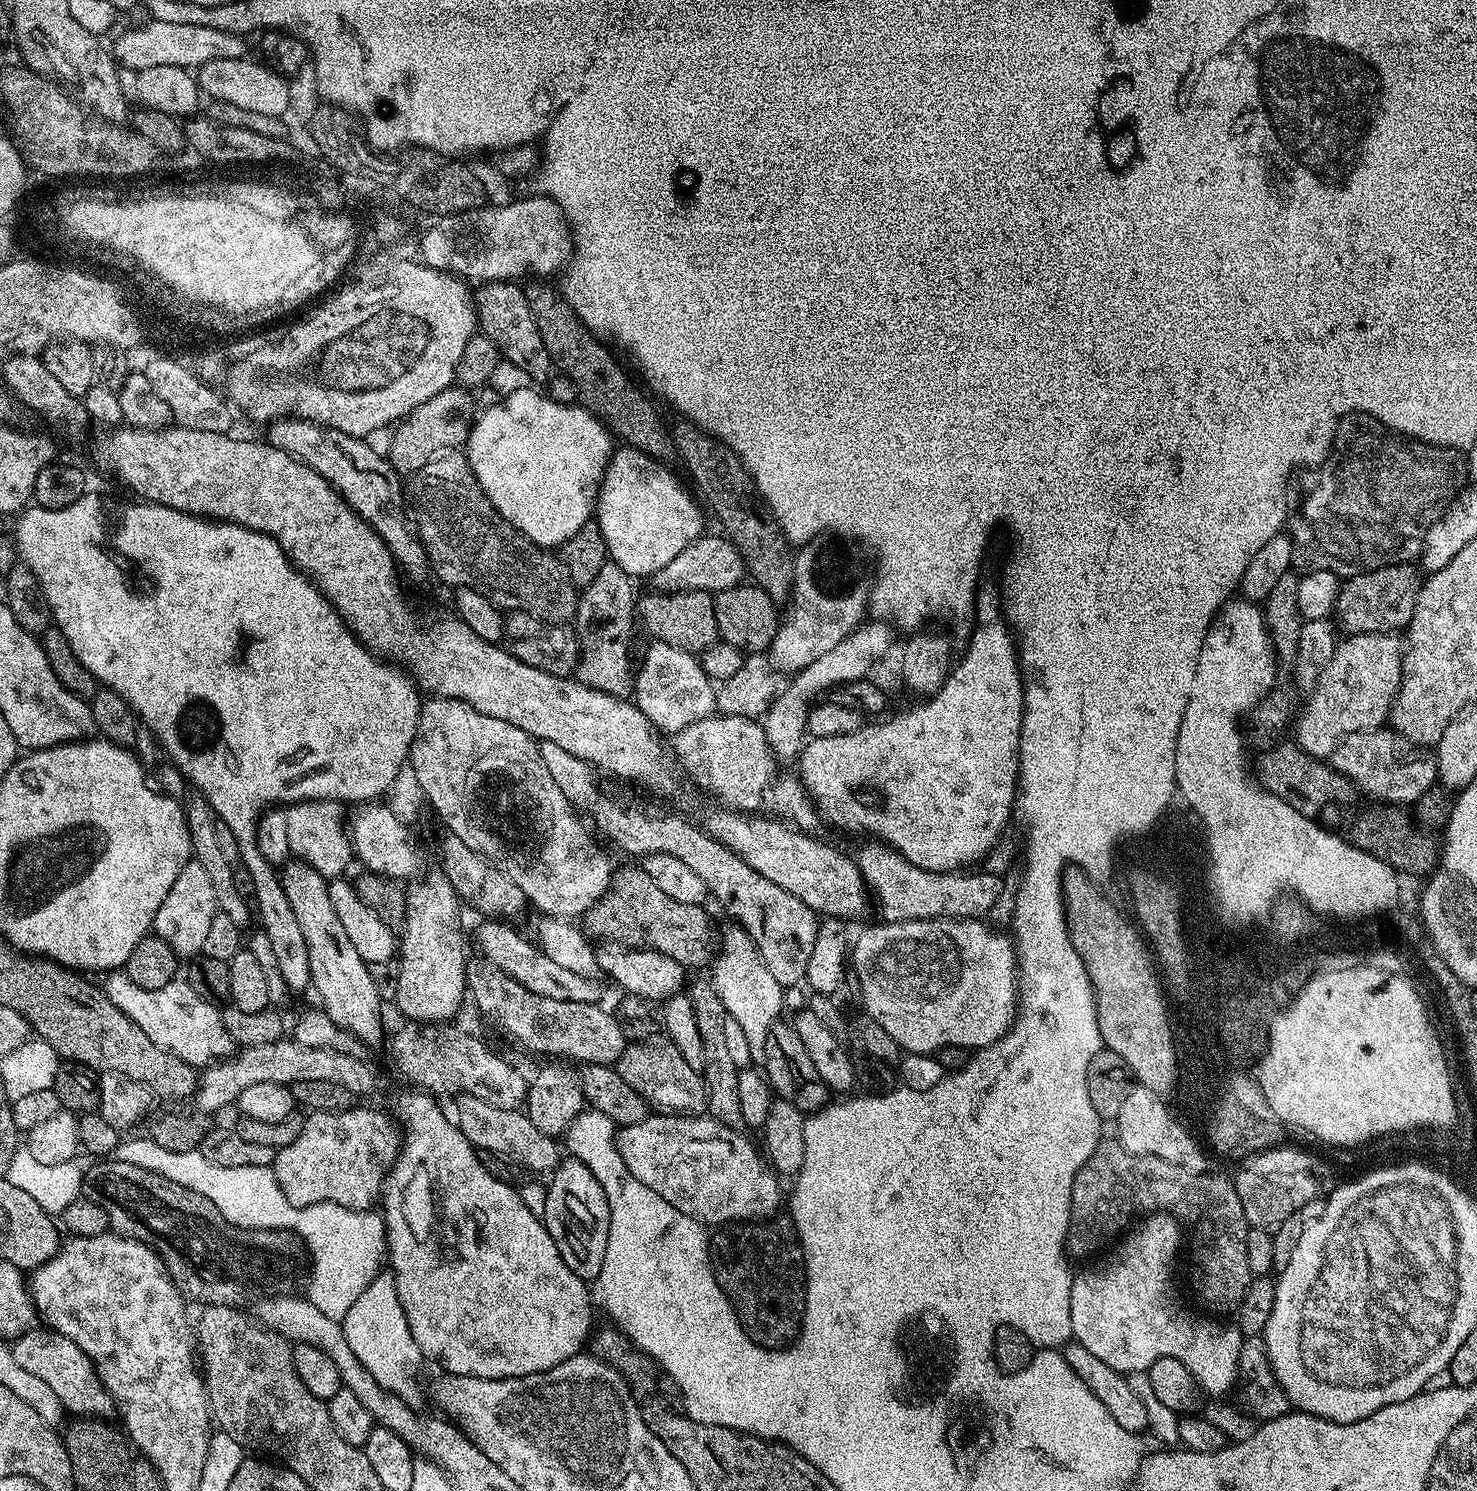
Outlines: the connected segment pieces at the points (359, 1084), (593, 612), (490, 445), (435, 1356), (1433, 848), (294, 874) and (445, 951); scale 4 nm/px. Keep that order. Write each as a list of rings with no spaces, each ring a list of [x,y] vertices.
[[[281,1038],[253,1048],[244,1048],[237,1051],[234,1058],[225,1058],[211,1066],[205,1067],[199,1073],[198,1083],[194,1093],[195,1107],[204,1113],[216,1114],[219,1108],[235,1105],[242,1090],[246,1086],[254,1086],[257,1082],[278,1082],[289,1086],[296,1084],[337,1084],[340,1088],[345,1088],[348,1092],[353,1092],[356,1096],[368,1096],[376,1088],[376,1072],[364,1060],[359,1060],[359,1055],[347,1054],[342,1050],[334,1048],[311,1048],[297,1044],[291,1038]]]
[[[606,563],[594,578],[582,589],[578,596],[578,607],[574,617],[576,639],[580,641],[580,661],[576,663],[575,679],[588,688],[621,698],[629,695],[634,684],[634,664],[628,661],[628,639],[632,636],[634,624],[634,596],[632,600],[633,577],[627,576],[617,564]]]
[[[534,388],[516,390],[501,399],[501,404],[490,405],[481,416],[479,413],[468,435],[466,455],[486,498],[490,498],[494,510],[502,514],[506,523],[539,548],[556,550],[593,519],[614,440],[600,420],[583,406],[559,404]]]
[[[411,1090],[404,1092],[396,1100],[395,1119],[402,1129],[402,1143],[396,1161],[389,1169],[384,1179],[382,1215],[384,1218],[384,1232],[388,1236],[386,1249],[387,1259],[390,1261],[390,1271],[396,1278],[398,1301],[405,1311],[406,1322],[409,1323],[410,1333],[414,1336],[414,1342],[420,1347],[421,1357],[433,1360],[441,1364],[445,1373],[453,1376],[477,1376],[487,1380],[505,1380],[515,1376],[529,1376],[550,1370],[562,1362],[566,1362],[571,1356],[581,1355],[580,1348],[589,1343],[592,1328],[592,1308],[594,1309],[594,1296],[589,1285],[566,1262],[562,1262],[562,1254],[558,1254],[558,1246],[554,1246],[554,1238],[550,1238],[548,1227],[543,1219],[535,1216],[523,1204],[519,1191],[513,1185],[494,1178],[486,1170],[486,1166],[473,1148],[470,1141],[463,1136],[457,1125],[451,1119],[444,1117],[442,1109],[436,1105],[435,1095],[423,1090]]]
[[[1372,806],[1369,812],[1360,812],[1352,820],[1346,839],[1359,852],[1386,862],[1397,874],[1427,877],[1435,869],[1441,854],[1433,833],[1425,832],[1404,806]]]
[[[292,858],[283,865],[282,885],[286,902],[290,902],[290,907],[298,918],[302,938],[306,938],[306,950],[310,954],[311,987],[316,988],[320,995],[319,1007],[361,1045],[378,1043],[384,1036],[378,986],[374,986],[371,967],[361,958],[358,950],[354,950],[338,914],[334,914],[334,902],[330,902],[325,876],[318,874],[318,870],[314,870],[303,860]]]
[[[444,874],[428,876],[418,883],[407,889],[406,918],[398,940],[400,977],[394,1004],[411,1022],[448,1022],[466,1000],[470,960],[464,957],[464,932],[460,929],[462,903]]]

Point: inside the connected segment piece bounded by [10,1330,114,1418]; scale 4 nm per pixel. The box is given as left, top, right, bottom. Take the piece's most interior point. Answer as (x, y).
(64, 1367)

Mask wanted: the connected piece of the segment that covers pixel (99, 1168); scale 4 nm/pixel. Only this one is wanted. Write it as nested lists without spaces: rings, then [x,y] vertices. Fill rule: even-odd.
[[[104,1158],[85,1167],[82,1194],[106,1210],[108,1227],[115,1235],[137,1240],[156,1251],[185,1301],[197,1300],[200,1306],[245,1306],[269,1296],[295,1293],[299,1284],[301,1287],[306,1249],[296,1233],[275,1228],[239,1228],[222,1218],[210,1198],[170,1182],[162,1174]]]

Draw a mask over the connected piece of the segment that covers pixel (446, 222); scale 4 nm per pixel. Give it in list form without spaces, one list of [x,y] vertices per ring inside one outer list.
[[[531,194],[526,200],[516,200],[513,204],[504,204],[501,208],[485,206],[466,213],[439,217],[424,232],[420,240],[420,256],[427,268],[436,268],[440,272],[451,273],[465,281],[491,284],[493,280],[519,281],[519,276],[528,278],[555,277],[572,258],[574,241],[568,219],[563,210],[547,196]]]

